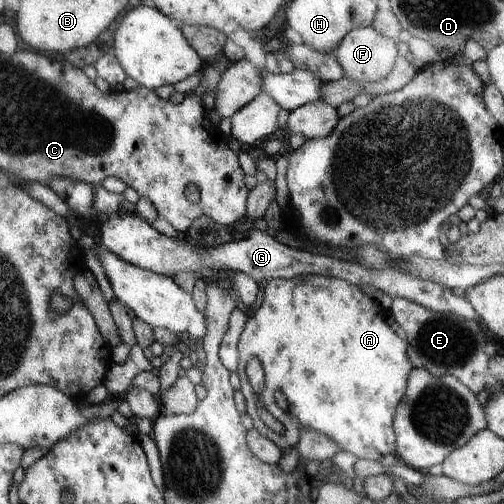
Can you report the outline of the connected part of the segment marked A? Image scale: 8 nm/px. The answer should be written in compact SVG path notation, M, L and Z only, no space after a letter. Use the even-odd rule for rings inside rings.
M303 274L303 276L297 276L297 278L273 278L271 280L259 280L257 283L259 290L263 292L263 300L257 310L255 310L253 316L248 316L247 320L245 320L241 334L239 334L237 343L239 364L236 368L240 380L239 390L245 400L245 412L247 416L251 418L254 429L257 430L261 436L265 436L267 440L271 440L271 442L275 443L281 450L296 444L299 440L301 430L313 430L313 432L319 432L319 434L327 436L331 442L335 442L335 446L339 448L339 451L349 452L349 454L353 454L353 456L358 459L363 458L363 460L378 461L379 458L385 456L385 454L395 455L396 444L392 425L393 414L397 402L399 402L399 399L403 396L403 392L405 392L407 376L412 367L405 353L407 352L408 342L401 340L399 336L389 329L389 325L385 323L386 317L389 316L389 311L381 307L381 305L373 299L367 297L367 295L361 291L360 287L333 277L319 276L317 274ZM251 358L259 360L264 372L263 390L261 390L259 394L253 391L245 375L245 364L247 360ZM276 390L280 390L285 396L285 400L287 401L287 408L285 408L285 410L281 410L281 408L277 407L273 395ZM256 403L258 403L261 408L265 408L265 410L283 426L283 433L281 435L269 430L269 428L263 424L257 413Z

